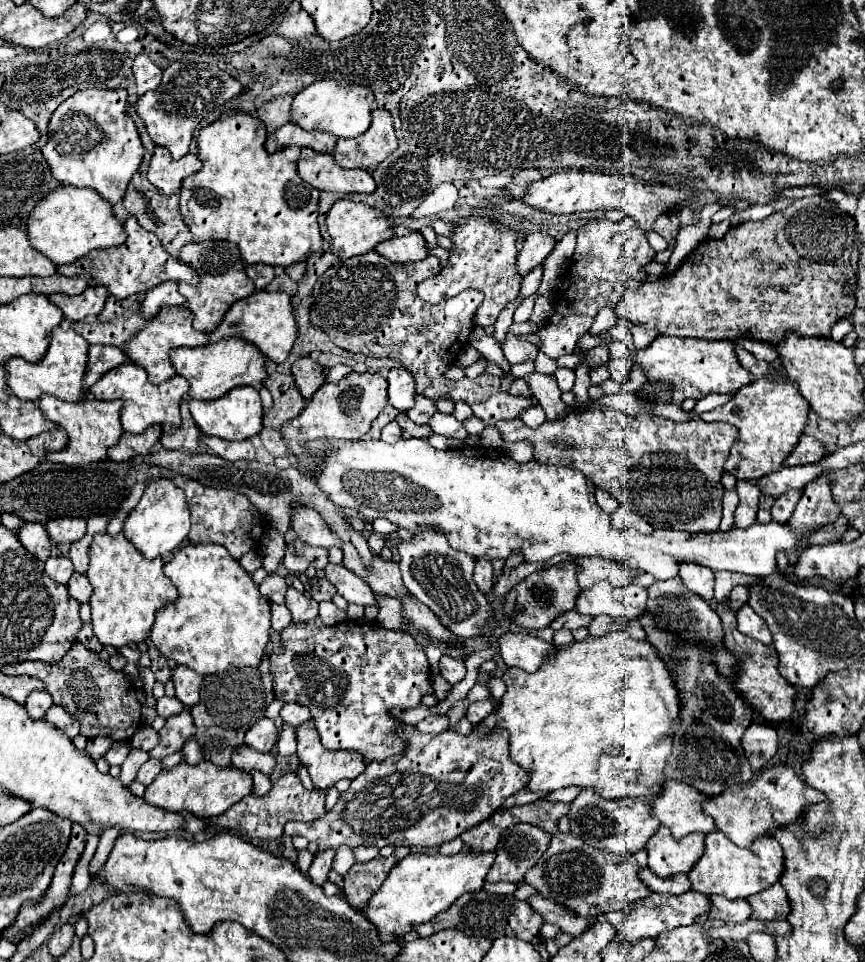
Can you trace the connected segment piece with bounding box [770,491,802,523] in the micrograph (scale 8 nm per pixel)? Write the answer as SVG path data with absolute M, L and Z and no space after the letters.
M788 491L790 495L782 495L774 501L770 513L772 513L772 519L778 521L778 523L788 523L788 519L792 517L792 511L800 499L800 491Z

